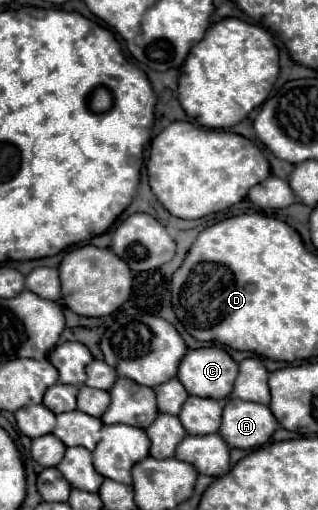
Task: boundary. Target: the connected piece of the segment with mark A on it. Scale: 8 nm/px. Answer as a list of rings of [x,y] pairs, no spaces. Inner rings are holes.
[[[232,398],[224,406],[220,436],[232,448],[258,448],[270,440],[278,422],[268,406]]]

